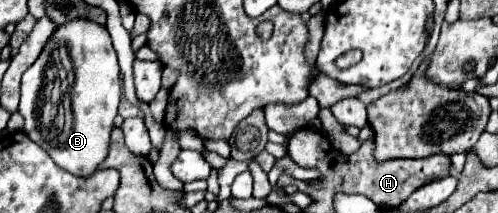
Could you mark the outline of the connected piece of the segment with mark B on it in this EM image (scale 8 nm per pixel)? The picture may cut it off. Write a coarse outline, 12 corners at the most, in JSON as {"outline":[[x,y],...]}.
{"outline":[[59,26],[23,74],[25,134],[87,178],[121,100],[107,28]]}

